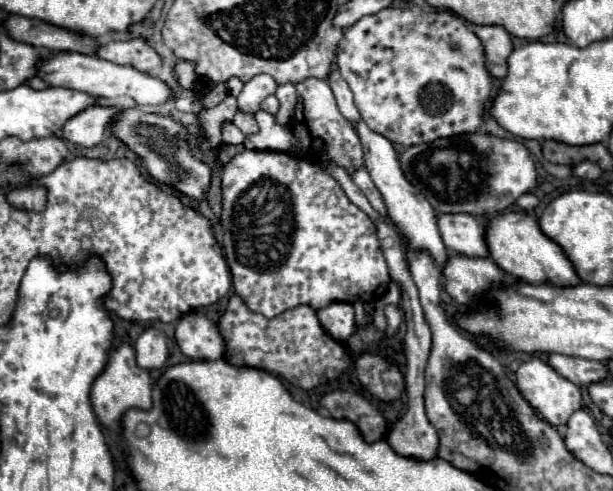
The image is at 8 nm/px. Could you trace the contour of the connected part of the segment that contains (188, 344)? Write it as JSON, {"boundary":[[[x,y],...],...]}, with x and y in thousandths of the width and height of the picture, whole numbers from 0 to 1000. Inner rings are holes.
{"boundary":[[[307,637],[287,662],[287,699],[310,731],[359,731],[365,727],[365,690],[356,662],[333,637]]]}

